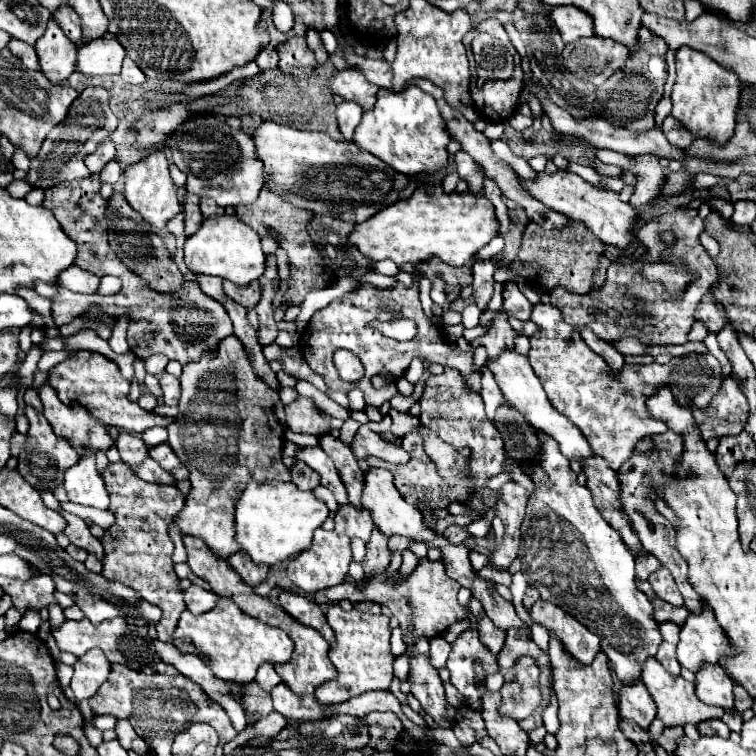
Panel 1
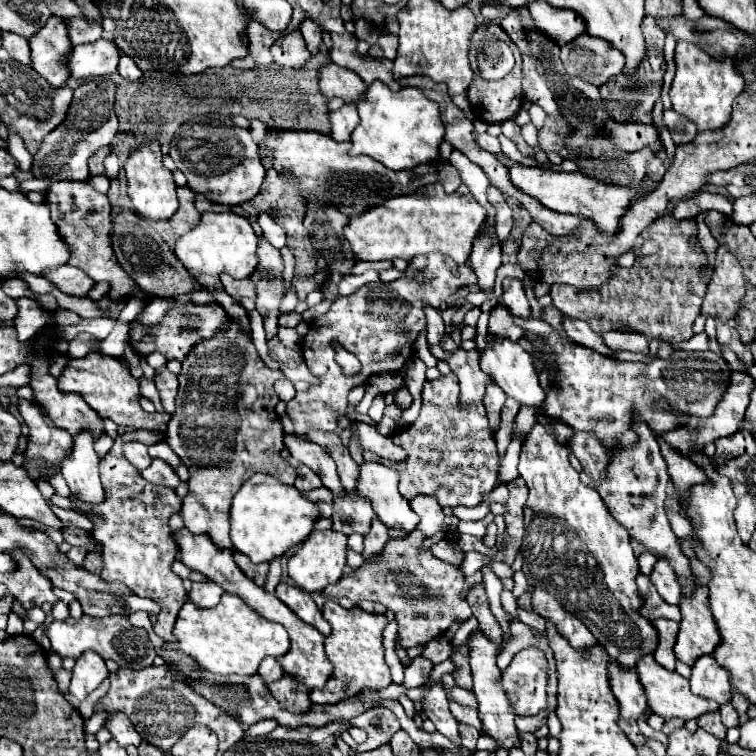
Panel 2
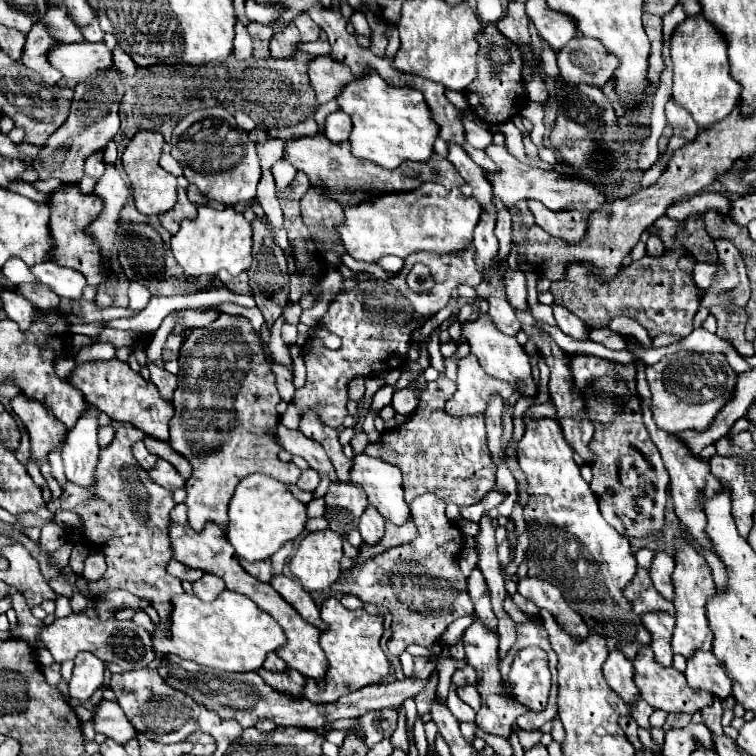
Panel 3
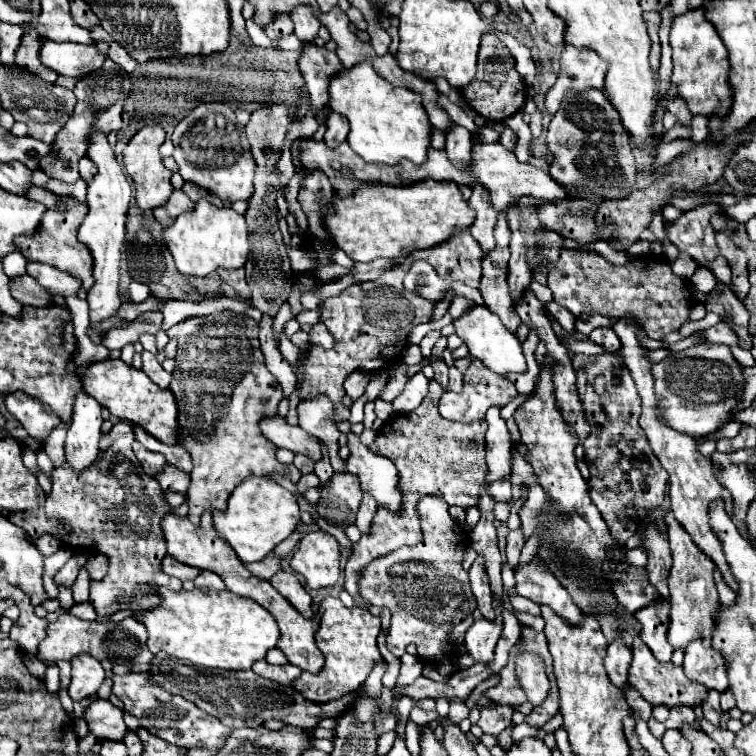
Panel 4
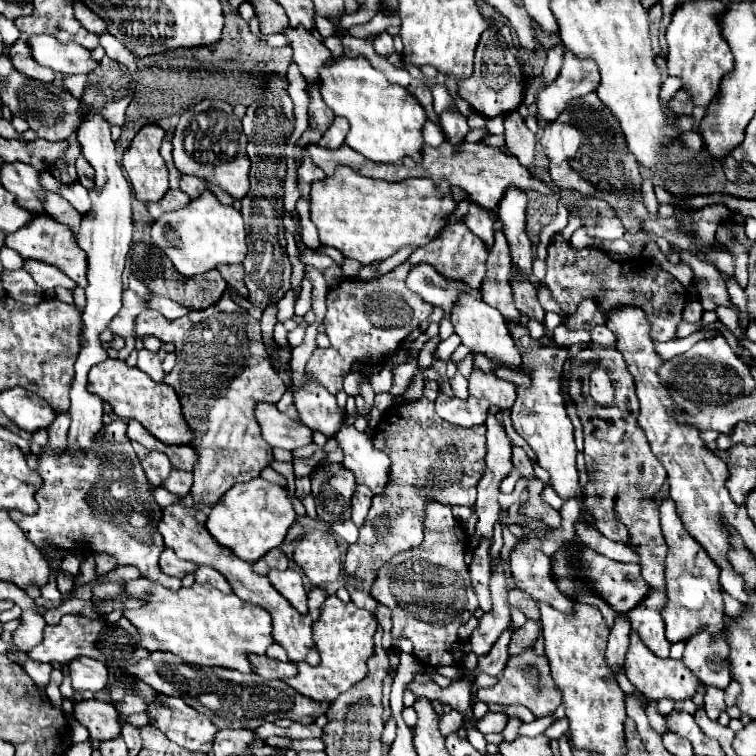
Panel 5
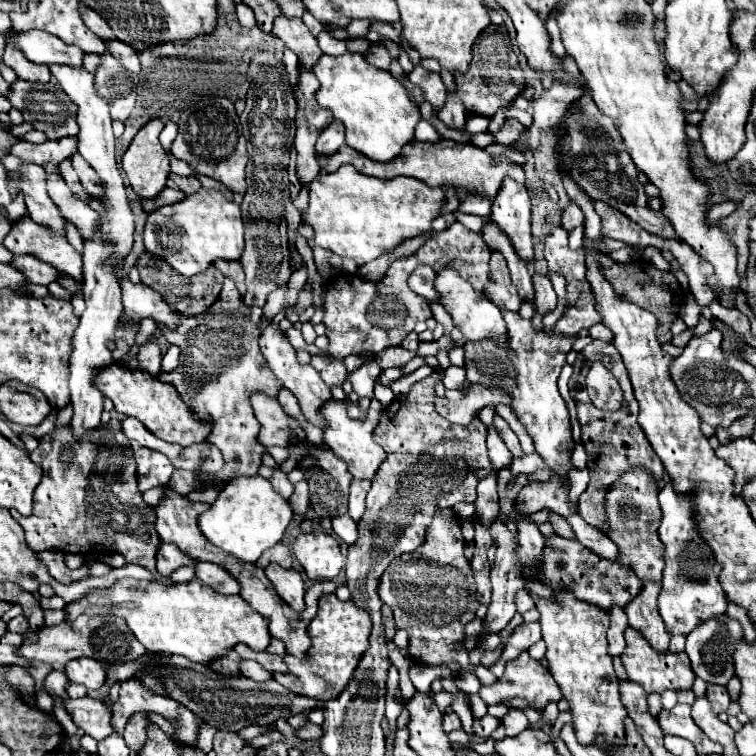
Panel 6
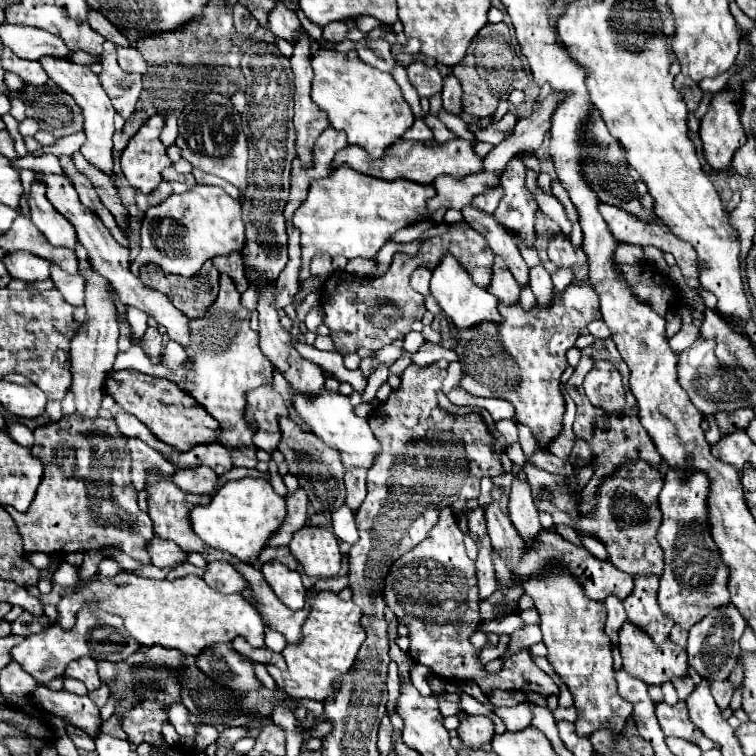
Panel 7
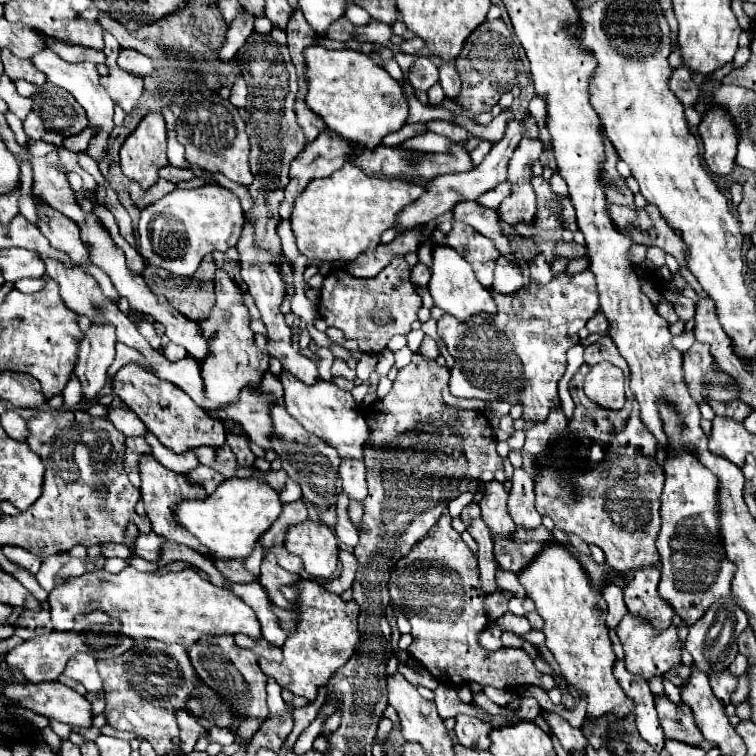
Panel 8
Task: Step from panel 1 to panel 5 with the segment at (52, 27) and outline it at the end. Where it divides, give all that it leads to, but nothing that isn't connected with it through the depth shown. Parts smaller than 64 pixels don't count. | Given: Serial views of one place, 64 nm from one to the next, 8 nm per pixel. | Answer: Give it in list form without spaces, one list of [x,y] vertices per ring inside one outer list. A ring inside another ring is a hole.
[[[22,36],[16,44],[10,46],[10,54],[8,54],[12,66],[22,72],[24,76],[28,78],[34,78],[34,80],[40,80],[44,84],[52,82],[56,78],[56,72],[52,72],[50,68],[44,68],[40,64],[36,64],[30,56],[30,48],[28,48],[28,40]]]

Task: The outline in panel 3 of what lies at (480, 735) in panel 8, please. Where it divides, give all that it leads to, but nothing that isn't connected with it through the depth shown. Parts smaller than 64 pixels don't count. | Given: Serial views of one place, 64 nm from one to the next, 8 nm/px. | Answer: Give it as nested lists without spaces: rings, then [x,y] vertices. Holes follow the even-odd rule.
[[[474,620],[468,626],[468,630],[464,632],[462,640],[464,640],[464,648],[466,648],[466,660],[470,662],[470,666],[474,666],[478,670],[476,688],[482,696],[482,708],[476,714],[476,726],[488,734],[500,734],[500,736],[508,738],[512,732],[514,720],[520,714],[526,714],[530,710],[524,708],[524,704],[516,704],[516,700],[504,696],[504,692],[502,692],[502,678],[500,678],[500,670],[498,670],[498,636],[490,628],[484,628],[484,624],[480,624],[480,620]]]

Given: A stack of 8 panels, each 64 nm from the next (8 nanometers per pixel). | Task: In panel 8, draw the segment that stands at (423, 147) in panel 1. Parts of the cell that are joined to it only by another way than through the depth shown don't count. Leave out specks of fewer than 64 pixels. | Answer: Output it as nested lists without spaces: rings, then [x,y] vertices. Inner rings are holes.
[[[320,44],[304,50],[308,92],[304,102],[316,112],[326,126],[348,142],[364,144],[372,150],[380,140],[404,126],[408,118],[408,102],[402,96],[402,86],[384,68],[376,66],[366,54],[356,50],[330,50]]]

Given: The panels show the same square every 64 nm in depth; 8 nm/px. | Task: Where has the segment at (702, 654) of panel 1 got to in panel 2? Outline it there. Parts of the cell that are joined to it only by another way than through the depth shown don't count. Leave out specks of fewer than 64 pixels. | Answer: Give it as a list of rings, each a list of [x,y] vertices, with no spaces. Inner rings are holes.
[[[698,558],[690,560],[690,568],[692,568],[692,578],[694,578],[694,590],[682,592],[682,598],[680,598],[682,620],[680,620],[680,632],[678,632],[678,638],[674,644],[676,658],[688,666],[692,666],[692,662],[698,656],[712,654],[716,644],[720,642],[720,634],[716,634],[716,624],[714,624],[710,608],[708,608],[708,576],[710,576],[710,572]]]

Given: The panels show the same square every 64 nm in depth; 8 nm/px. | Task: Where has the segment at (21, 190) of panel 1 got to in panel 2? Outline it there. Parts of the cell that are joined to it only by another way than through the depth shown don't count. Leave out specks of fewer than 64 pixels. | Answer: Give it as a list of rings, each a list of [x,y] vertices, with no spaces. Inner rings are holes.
[[[34,178],[34,180],[26,180],[26,182],[22,182],[22,190],[26,190],[26,192],[46,192],[46,188],[50,188],[50,180],[38,180],[38,178]]]

